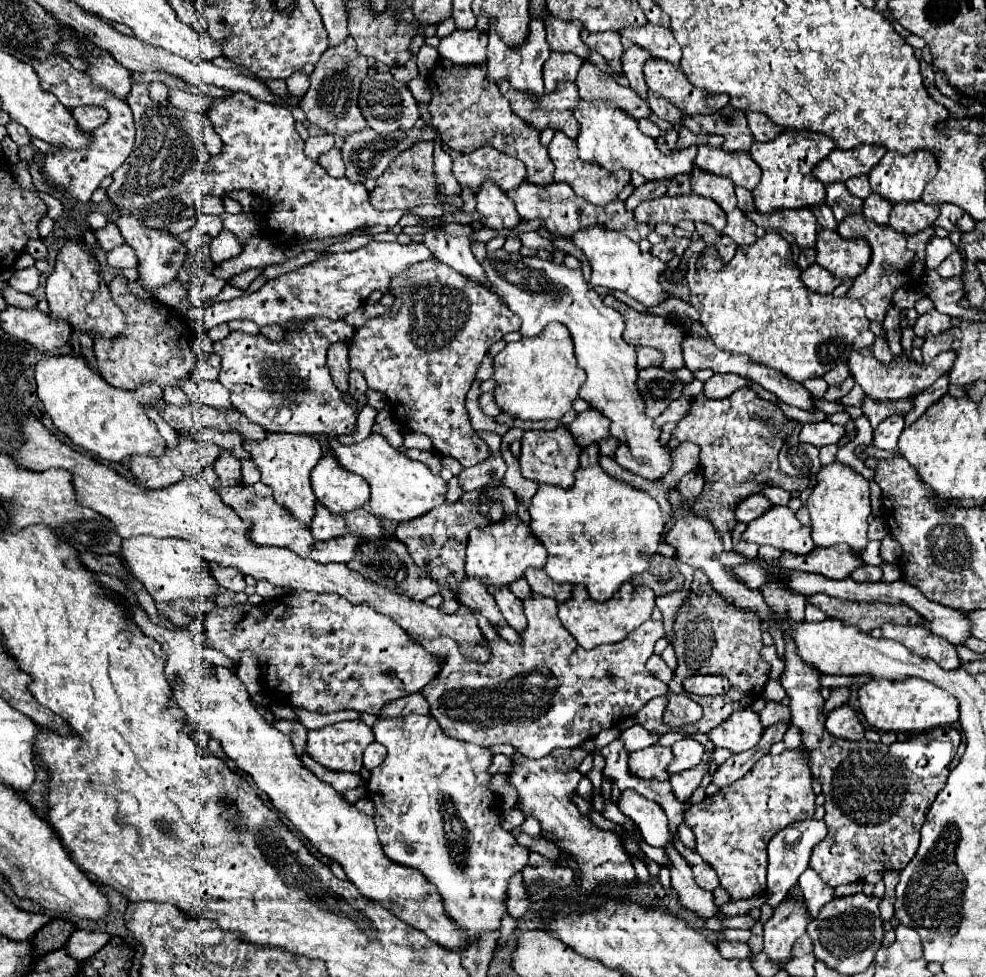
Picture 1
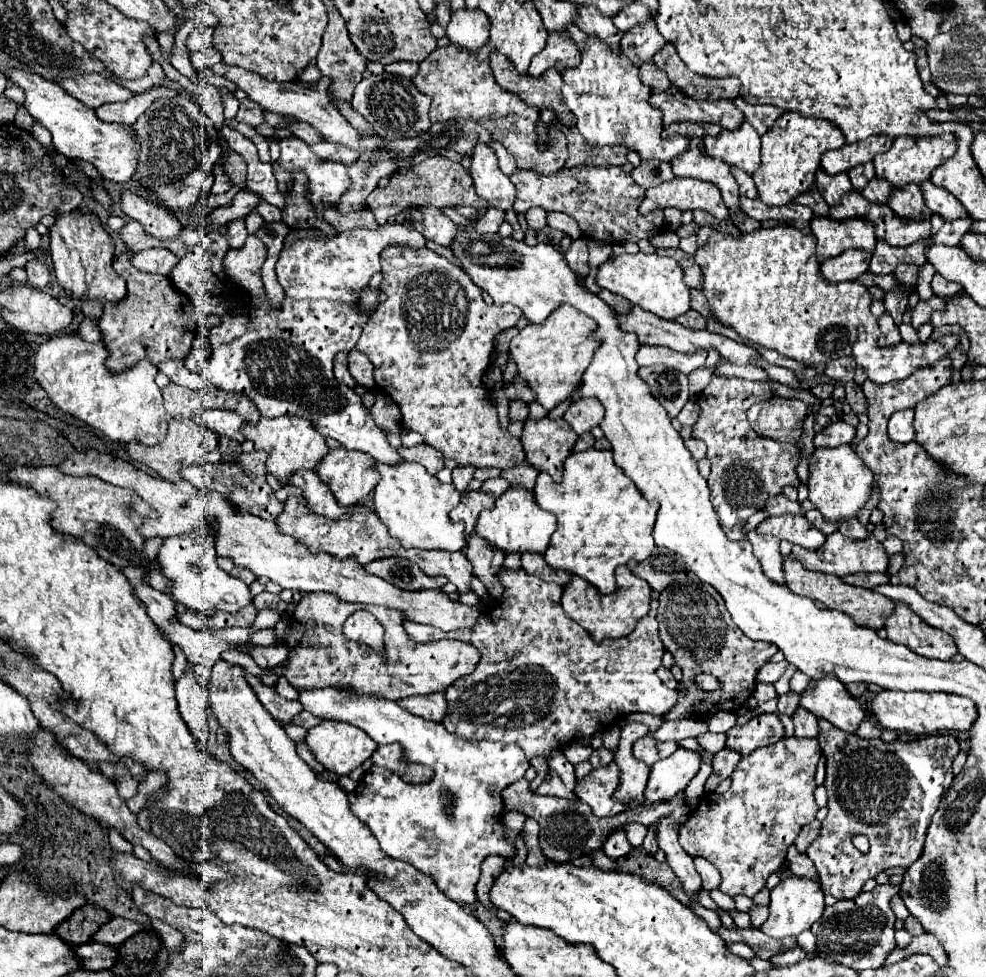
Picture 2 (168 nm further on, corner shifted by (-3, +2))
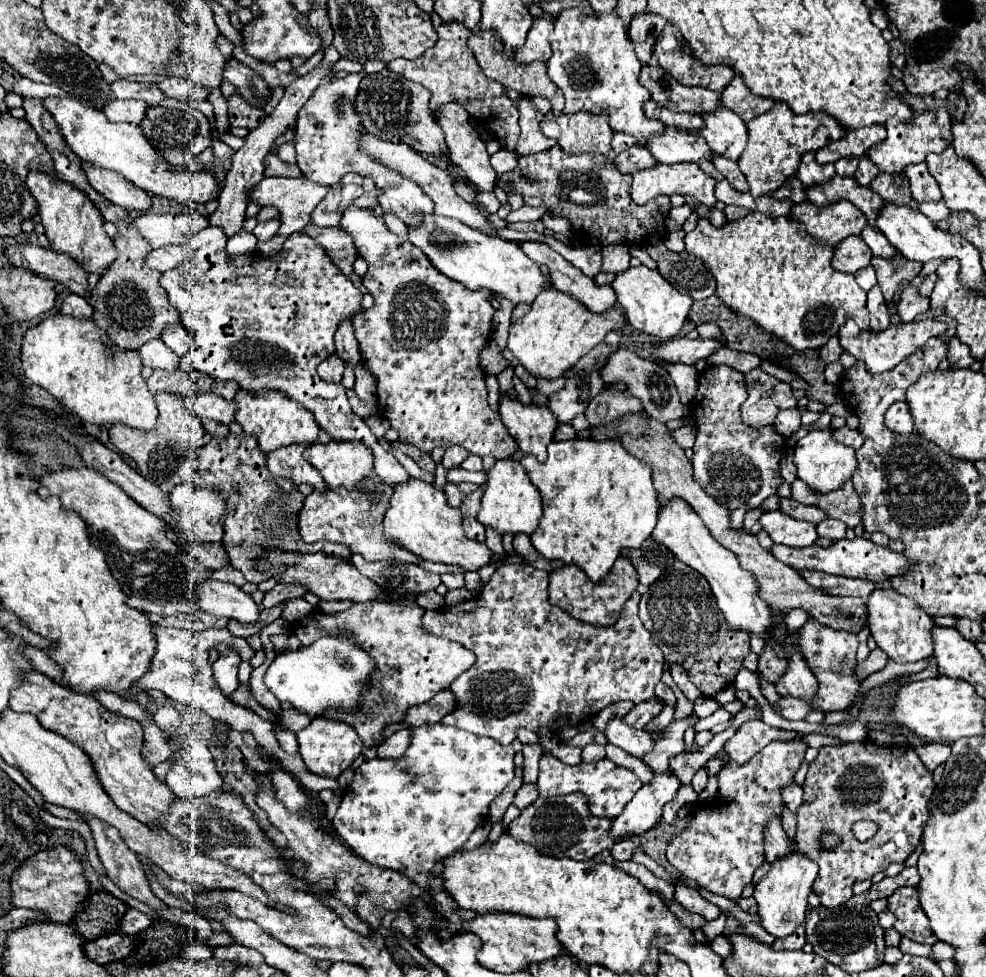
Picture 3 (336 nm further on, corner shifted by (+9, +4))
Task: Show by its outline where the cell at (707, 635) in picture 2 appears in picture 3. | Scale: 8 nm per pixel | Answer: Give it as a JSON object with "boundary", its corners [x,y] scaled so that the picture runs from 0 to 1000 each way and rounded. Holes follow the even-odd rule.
{"boundary":[[[690,574],[671,586],[671,591],[651,609],[649,634],[663,658],[671,664],[675,677],[694,683],[700,697],[716,713],[724,713],[726,707],[742,701],[755,670],[761,666],[761,650],[744,648],[744,644],[732,636],[732,627],[728,627],[728,621],[724,619],[718,595]]]}

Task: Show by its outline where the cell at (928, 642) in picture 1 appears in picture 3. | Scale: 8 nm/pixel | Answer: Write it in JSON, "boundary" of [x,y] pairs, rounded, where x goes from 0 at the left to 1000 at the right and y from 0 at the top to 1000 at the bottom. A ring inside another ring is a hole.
{"boundary":[[[888,601],[880,611],[880,642],[888,660],[909,679],[933,677],[947,668],[945,662],[945,642],[947,636],[929,619],[927,613],[921,613],[909,607],[905,601]]]}

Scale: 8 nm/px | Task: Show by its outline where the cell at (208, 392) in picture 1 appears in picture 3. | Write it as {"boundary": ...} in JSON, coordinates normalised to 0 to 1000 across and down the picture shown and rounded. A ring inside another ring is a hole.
{"boundary":[[[156,347],[156,349],[150,349],[146,351],[142,357],[142,365],[144,365],[144,372],[158,378],[168,378],[168,380],[176,380],[181,378],[181,363],[176,363],[166,351],[164,347]]]}

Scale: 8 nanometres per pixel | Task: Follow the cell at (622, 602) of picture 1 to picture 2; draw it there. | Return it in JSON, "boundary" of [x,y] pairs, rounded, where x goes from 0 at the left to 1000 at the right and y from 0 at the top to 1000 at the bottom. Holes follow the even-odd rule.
{"boundary":[[[627,580],[625,589],[627,601],[619,609],[609,609],[602,599],[588,591],[580,591],[580,595],[572,601],[570,609],[570,621],[578,634],[588,638],[604,658],[613,654],[629,654],[643,646],[647,636],[657,629],[659,615],[661,615],[661,603],[653,593],[647,593],[637,580]]]}

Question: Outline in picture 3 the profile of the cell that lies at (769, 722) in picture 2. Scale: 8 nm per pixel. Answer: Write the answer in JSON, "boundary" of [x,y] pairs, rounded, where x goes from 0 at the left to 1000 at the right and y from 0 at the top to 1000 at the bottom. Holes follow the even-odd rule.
{"boundary":[[[771,736],[757,738],[746,748],[746,752],[740,758],[736,758],[734,771],[738,773],[738,777],[753,783],[761,779],[761,775],[765,775],[769,769],[773,769],[781,758],[805,758],[805,754],[807,754],[805,748],[781,744]]]}

